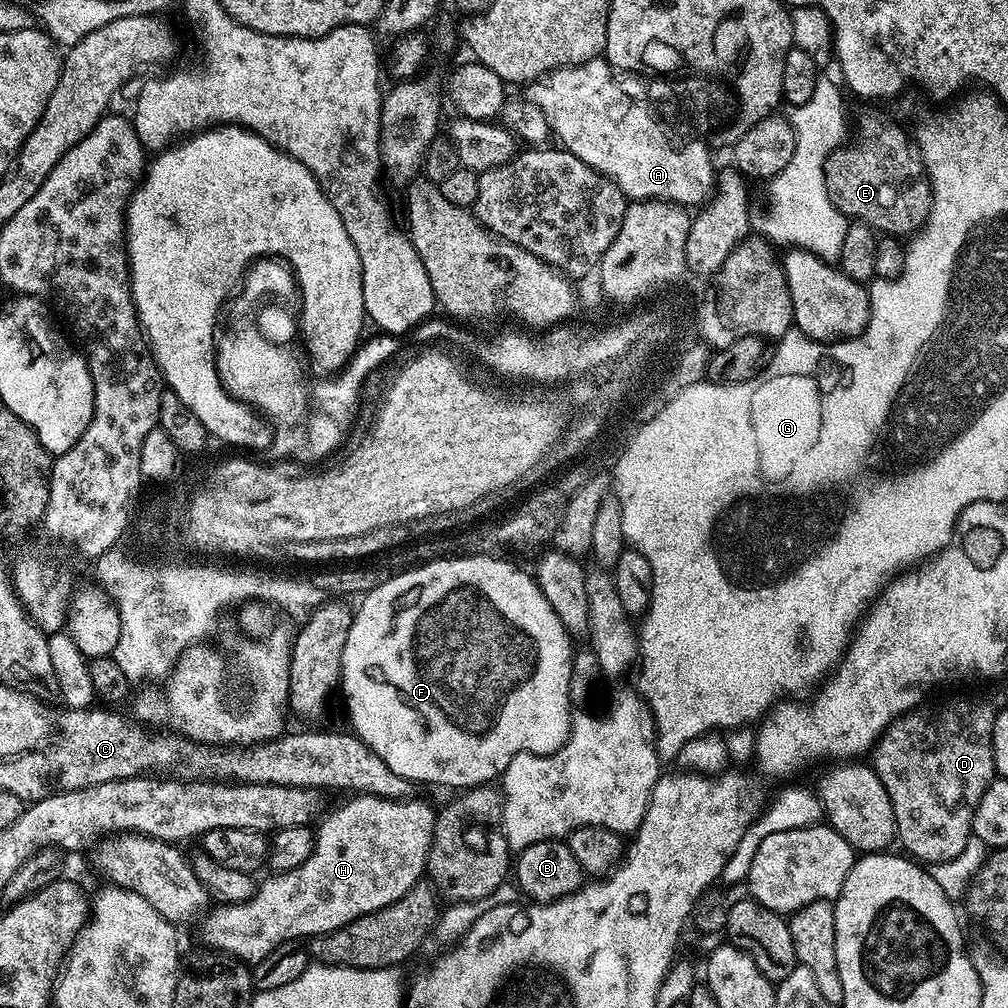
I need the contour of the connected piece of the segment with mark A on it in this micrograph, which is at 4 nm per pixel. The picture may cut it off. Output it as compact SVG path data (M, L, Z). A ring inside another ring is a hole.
M597 58L594 60L588 60L584 64L578 64L571 68L557 69L555 72L551 73L550 81L552 80L552 84L544 84L548 82L533 83L531 87L527 89L526 96L527 99L533 100L534 103L540 107L542 114L546 114L546 122L548 123L551 135L555 137L555 139L557 136L557 138L561 140L557 141L563 145L566 151L570 154L574 154L582 162L586 162L586 166L590 166L592 169L594 169L594 171L601 172L602 175L610 177L610 179L612 179L613 182L623 190L629 201L635 202L638 200L666 200L681 206L693 206L692 204L700 203L700 205L703 205L705 201L707 201L709 197L713 195L714 189L718 183L717 169L712 169L712 156L710 153L708 153L707 146L704 145L707 143L705 143L703 139L692 138L689 139L689 144L671 144L671 142L668 141L669 129L665 127L665 125L661 123L659 119L657 119L657 117L654 115L654 112L654 117L652 117L651 110L648 109L642 101L635 100L635 98L632 96L627 96L627 94L624 93L623 86L620 85L618 81L616 81L615 75L617 76L617 73L614 71L612 65L608 63L607 59Z

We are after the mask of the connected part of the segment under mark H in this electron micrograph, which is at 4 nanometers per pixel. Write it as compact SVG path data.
M363 794L353 795L345 804L337 806L333 812L325 811L322 819L315 825L314 839L312 842L312 853L310 858L306 858L306 862L302 862L302 866L298 866L289 872L278 872L269 875L268 881L261 883L257 887L254 898L250 898L241 904L220 904L213 907L207 913L206 921L208 925L204 928L204 940L209 949L219 950L221 953L227 953L236 959L245 961L249 965L255 966L260 960L266 958L276 947L282 946L288 941L303 941L305 938L311 938L329 932L330 930L338 930L342 926L346 926L351 920L357 920L359 916L370 914L374 910L378 910L382 906L390 906L390 902L394 902L398 898L402 898L402 894L406 894L415 884L425 875L428 867L428 855L430 854L430 846L434 838L434 826L436 825L436 812L428 804L423 804L420 800L412 800L413 798L401 798L398 800L388 800L385 796L366 796Z

